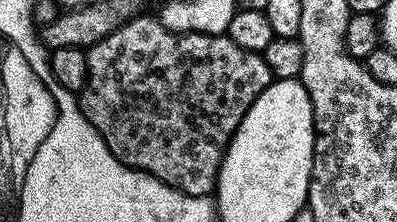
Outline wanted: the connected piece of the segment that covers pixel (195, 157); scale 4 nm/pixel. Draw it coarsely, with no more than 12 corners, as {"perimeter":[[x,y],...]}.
{"perimeter":[[125,21],[78,94],[123,165],[191,197],[274,80],[227,35]]}

